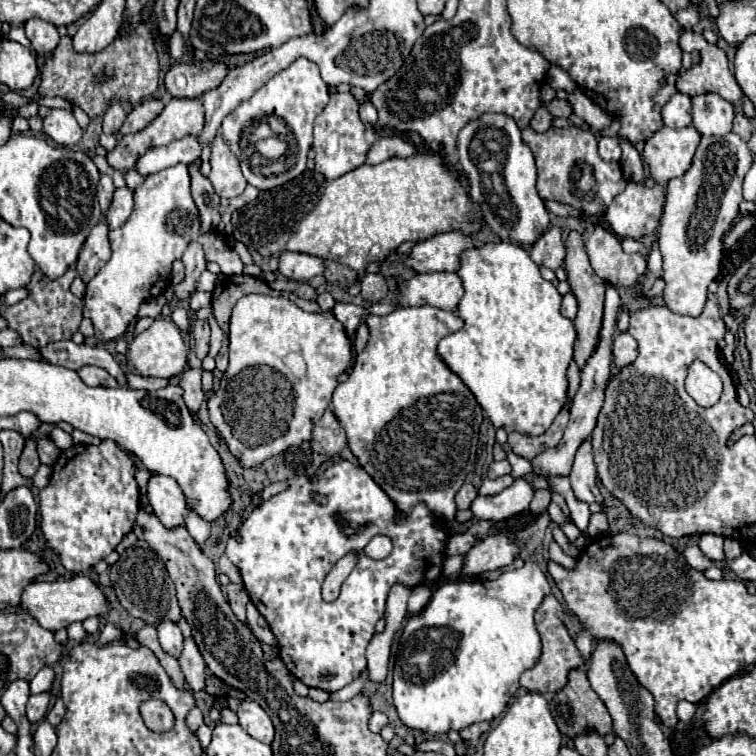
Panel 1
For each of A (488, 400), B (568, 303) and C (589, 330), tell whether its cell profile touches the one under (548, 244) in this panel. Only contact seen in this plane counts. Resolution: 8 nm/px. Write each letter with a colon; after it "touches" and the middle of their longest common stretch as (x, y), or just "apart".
A: touches (531, 258)
B: apart
C: touches (565, 248)

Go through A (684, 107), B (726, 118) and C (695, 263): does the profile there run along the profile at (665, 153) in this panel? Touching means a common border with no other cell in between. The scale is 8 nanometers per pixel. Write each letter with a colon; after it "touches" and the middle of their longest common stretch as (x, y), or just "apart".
A: touches (676, 128)
B: touches (696, 129)
C: touches (691, 163)

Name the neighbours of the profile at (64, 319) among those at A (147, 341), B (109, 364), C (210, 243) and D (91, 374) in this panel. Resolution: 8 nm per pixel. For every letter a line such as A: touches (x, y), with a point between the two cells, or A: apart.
A: apart
B: touches (54, 341)
C: touches (83, 307)
D: apart

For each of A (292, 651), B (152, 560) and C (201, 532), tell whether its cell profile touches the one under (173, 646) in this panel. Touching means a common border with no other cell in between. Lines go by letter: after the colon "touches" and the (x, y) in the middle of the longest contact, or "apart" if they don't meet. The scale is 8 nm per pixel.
A: apart
B: touches (169, 620)
C: apart

